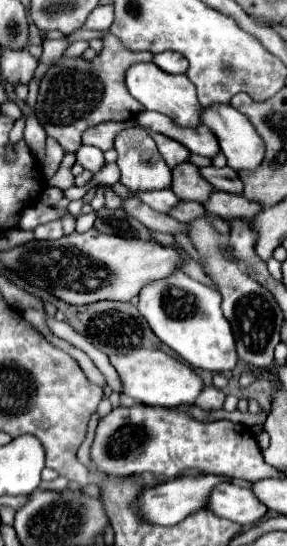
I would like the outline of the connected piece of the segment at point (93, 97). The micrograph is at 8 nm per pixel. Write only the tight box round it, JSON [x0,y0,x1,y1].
[35,33,153,151]

